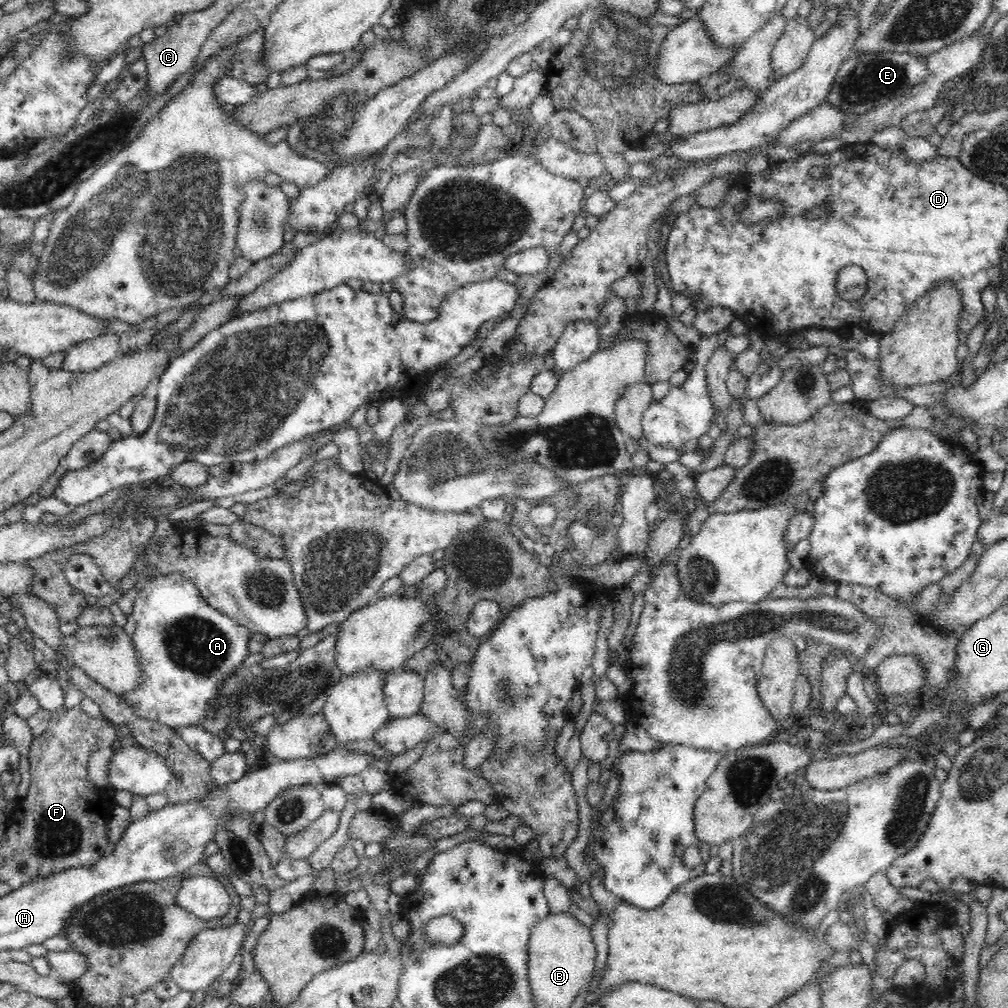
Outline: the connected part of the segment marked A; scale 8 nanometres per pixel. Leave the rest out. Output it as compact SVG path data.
M178 573L165 575L146 582L133 603L132 617L135 631L132 637L141 664L139 685L123 698L140 718L155 720L172 728L198 726L211 712L211 701L218 699L224 679L242 668L244 658L250 654L248 644L253 632L232 617L212 608L192 584Z

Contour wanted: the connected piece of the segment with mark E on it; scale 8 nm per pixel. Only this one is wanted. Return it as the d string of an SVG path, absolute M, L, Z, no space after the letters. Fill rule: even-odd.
M905 52L856 53L846 59L839 68L827 101L849 116L864 114L889 100L904 97L914 86L928 80L923 58Z

